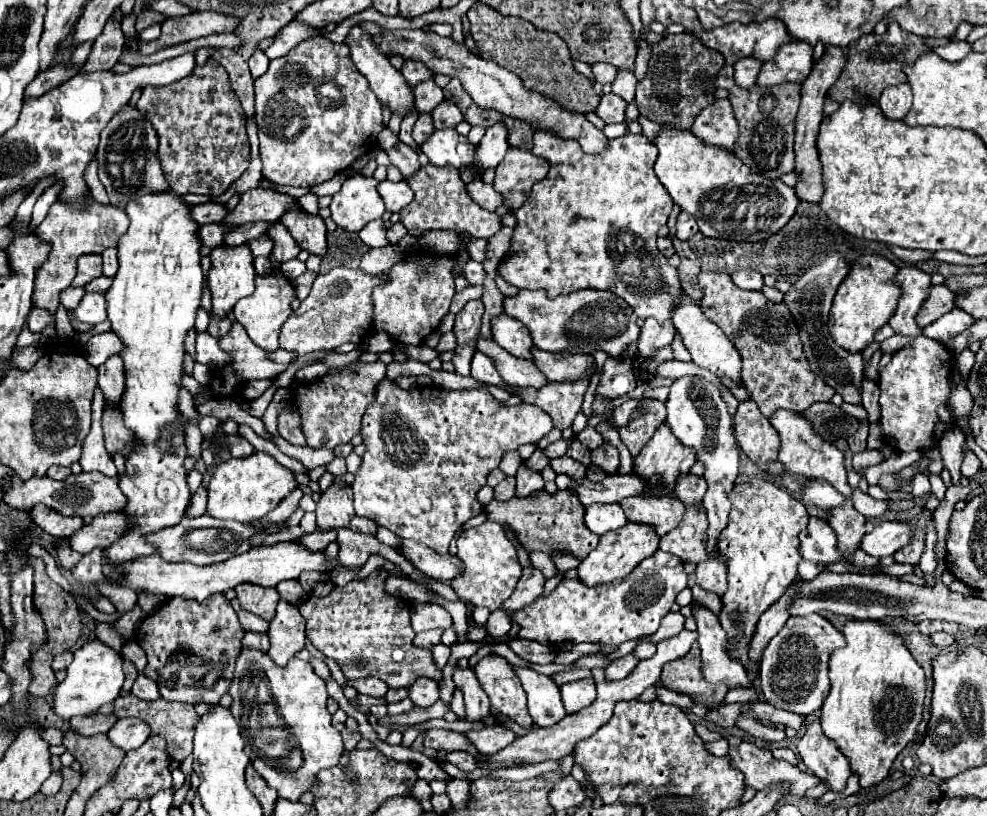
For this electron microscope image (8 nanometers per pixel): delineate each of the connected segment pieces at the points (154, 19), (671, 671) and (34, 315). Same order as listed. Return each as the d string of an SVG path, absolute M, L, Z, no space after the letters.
M143 10L143 12L137 16L135 28L137 28L137 32L141 32L143 28L147 28L147 26L151 26L151 24L161 24L163 20L165 20L163 14L153 12L153 10Z
M697 642L691 646L687 656L665 664L661 672L661 684L669 690L691 696L695 704L701 704L705 708L717 708L723 704L727 694L727 686L713 686L703 680Z
M35 308L35 310L31 310L31 312L29 312L27 322L29 322L29 328L31 328L33 332L41 332L45 326L49 326L49 324L53 324L53 322L55 322L55 316L53 316L53 314L49 314L49 310Z

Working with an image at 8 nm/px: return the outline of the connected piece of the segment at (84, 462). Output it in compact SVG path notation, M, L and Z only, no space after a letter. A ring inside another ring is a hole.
M97 386L95 396L93 396L93 424L91 424L89 436L85 438L83 456L81 456L79 464L87 472L99 470L99 472L105 472L105 476L117 476L117 468L103 446L103 430L101 430L103 404L105 404L105 396L101 394L101 388Z

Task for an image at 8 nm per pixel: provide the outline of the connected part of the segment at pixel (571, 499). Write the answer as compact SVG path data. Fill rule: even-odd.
M541 490L541 494L533 494L533 498L517 498L513 496L511 500L493 500L483 508L487 520L493 520L501 526L507 526L519 544L527 552L545 552L545 554L569 554L579 560L583 560L599 542L599 536L593 534L585 522L583 514L585 508L581 506L577 494L573 490L557 490L555 494L549 494L547 490Z

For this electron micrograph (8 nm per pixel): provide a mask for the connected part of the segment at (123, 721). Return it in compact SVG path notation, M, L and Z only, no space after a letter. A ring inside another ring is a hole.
M119 718L107 732L107 738L117 748L129 752L133 748L139 748L149 738L149 732L149 726L137 718Z

